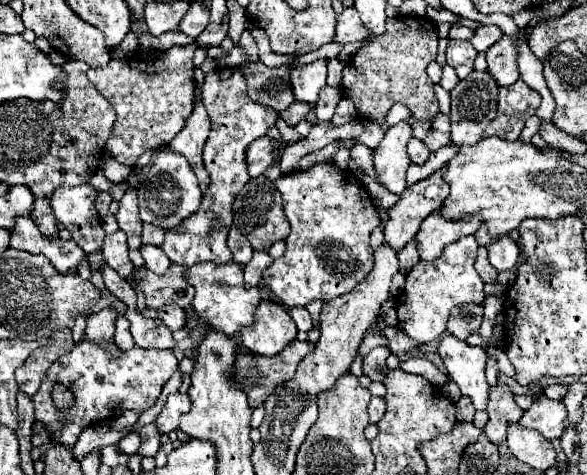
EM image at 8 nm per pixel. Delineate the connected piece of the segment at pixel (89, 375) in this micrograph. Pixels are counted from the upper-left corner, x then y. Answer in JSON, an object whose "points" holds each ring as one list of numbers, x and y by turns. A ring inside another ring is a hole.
{"points":[[86,337,74,345,74,349,60,359,54,361,54,365,48,369,42,387,32,397,36,419,46,423,52,429,52,441,64,443,66,447,74,447,78,441,78,435,84,427,102,421,112,419,120,411,134,409,134,411,146,411,156,403,156,399,162,393,164,383,178,371,178,361,172,353,172,349,160,351,160,349,140,349,134,347,132,351,124,351,120,359,112,357,104,349,92,345],[54,383,66,385,76,401,74,407,68,411,58,411,52,403,52,387]]}

